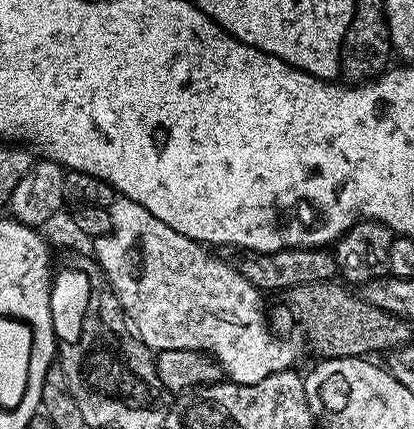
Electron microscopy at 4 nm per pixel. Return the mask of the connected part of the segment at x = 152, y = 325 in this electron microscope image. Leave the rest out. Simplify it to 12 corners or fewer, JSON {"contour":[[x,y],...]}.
{"contour":[[129,198],[92,255],[156,353],[297,366],[235,265]]}

